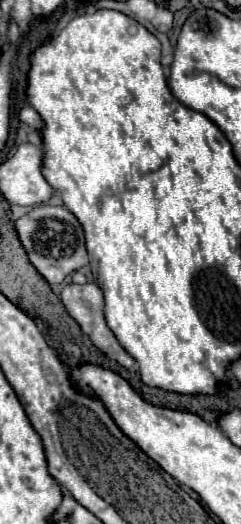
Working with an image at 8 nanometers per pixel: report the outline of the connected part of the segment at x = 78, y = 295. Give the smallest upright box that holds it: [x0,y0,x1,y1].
[60,284,136,370]

